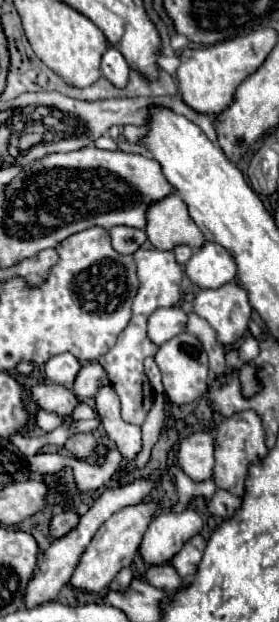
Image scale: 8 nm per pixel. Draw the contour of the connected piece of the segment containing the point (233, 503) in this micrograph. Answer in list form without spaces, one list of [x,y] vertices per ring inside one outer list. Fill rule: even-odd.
[[[217,489],[215,495],[205,501],[205,505],[207,505],[211,515],[227,519],[227,517],[231,517],[231,513],[235,513],[235,509],[239,509],[239,501],[241,501],[239,497],[231,495],[231,493],[223,491],[223,489]]]

